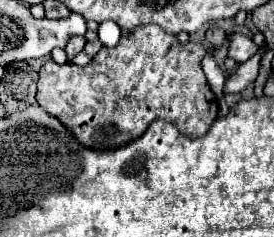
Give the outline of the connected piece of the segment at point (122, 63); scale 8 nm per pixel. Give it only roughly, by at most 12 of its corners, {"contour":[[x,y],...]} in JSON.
{"contour":[[146,26],[46,60],[38,104],[86,148],[216,120],[206,48]]}

